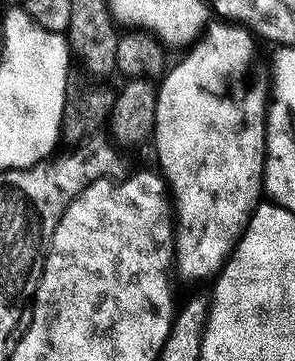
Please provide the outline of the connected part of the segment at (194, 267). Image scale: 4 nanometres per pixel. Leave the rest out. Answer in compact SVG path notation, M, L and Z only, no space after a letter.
M211 23L206 26L206 32L199 37L193 45L189 46L183 61L178 61L167 68L160 84L157 86L158 102L156 103L156 119L152 134L152 146L158 152L158 165L167 186L169 196L172 198L172 216L174 218L174 265L176 273L186 281L206 281L218 276L218 272L225 267L226 261L233 253L236 243L241 239L250 216L264 197L262 176L266 166L266 107L268 104L268 85L265 80L258 78L254 70L254 41L255 34L237 23Z

